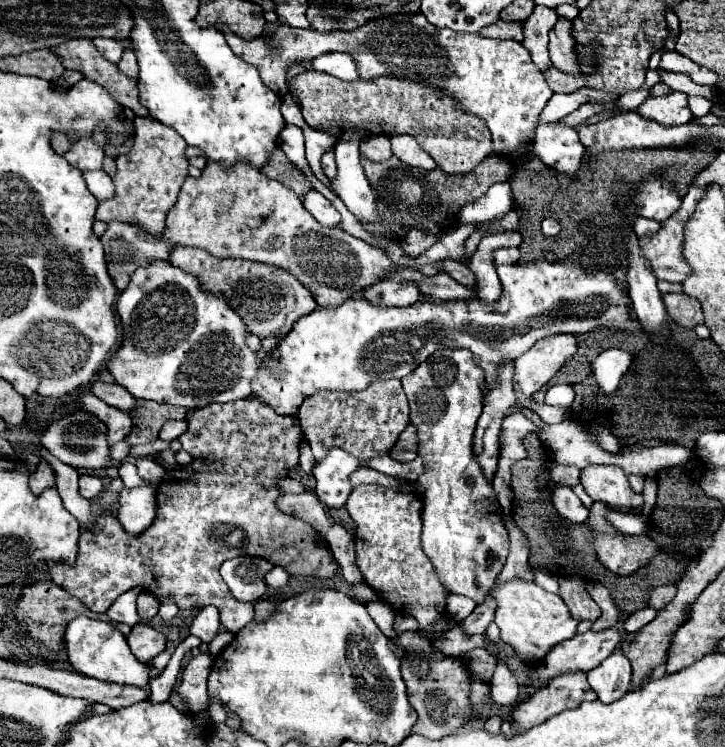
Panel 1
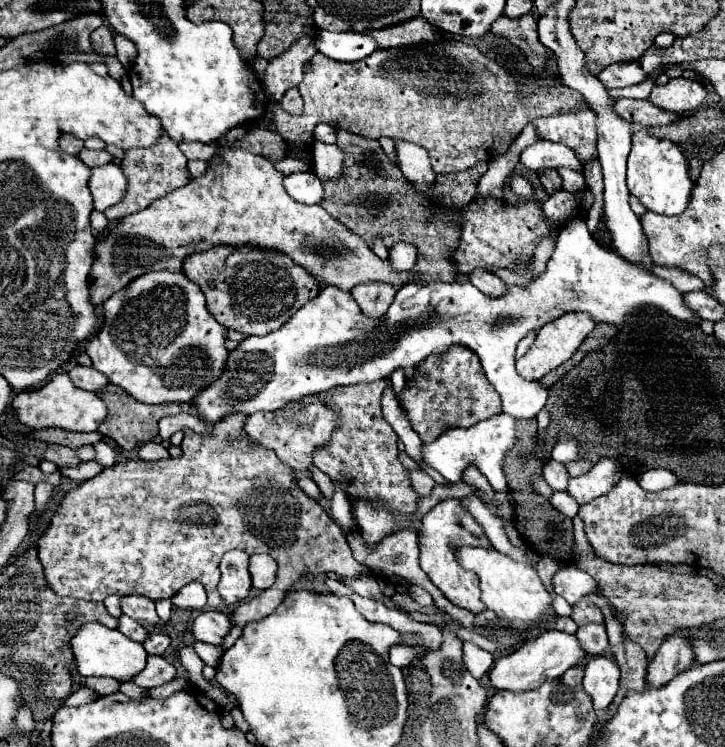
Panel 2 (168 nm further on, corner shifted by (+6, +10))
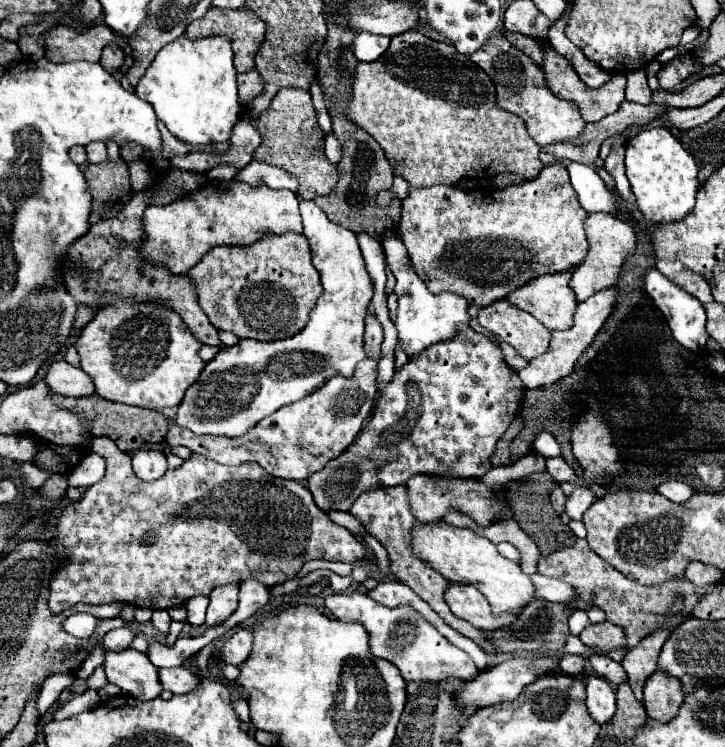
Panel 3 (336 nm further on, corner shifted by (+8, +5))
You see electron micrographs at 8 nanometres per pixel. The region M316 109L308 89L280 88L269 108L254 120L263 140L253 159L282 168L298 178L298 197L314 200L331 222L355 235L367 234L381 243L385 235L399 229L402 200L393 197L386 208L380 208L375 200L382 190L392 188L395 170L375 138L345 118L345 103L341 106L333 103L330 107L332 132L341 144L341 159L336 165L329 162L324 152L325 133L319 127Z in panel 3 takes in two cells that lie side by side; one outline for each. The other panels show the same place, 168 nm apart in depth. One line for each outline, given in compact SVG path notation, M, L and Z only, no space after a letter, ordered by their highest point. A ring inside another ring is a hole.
M280 88L269 108L254 120L263 140L253 159L282 168L298 178L298 197L307 201L332 193L338 180L336 165L329 162L324 152L325 133L319 127L316 109L308 89Z
M333 103L329 111L332 132L341 144L341 159L336 164L338 180L332 193L315 197L314 203L323 210L331 222L351 230L355 235L367 234L381 243L385 235L399 229L402 200L393 197L386 208L380 208L375 200L382 190L392 188L395 170L387 161L386 152L381 149L381 145L371 134L345 118L344 110L345 103L341 103L341 106Z

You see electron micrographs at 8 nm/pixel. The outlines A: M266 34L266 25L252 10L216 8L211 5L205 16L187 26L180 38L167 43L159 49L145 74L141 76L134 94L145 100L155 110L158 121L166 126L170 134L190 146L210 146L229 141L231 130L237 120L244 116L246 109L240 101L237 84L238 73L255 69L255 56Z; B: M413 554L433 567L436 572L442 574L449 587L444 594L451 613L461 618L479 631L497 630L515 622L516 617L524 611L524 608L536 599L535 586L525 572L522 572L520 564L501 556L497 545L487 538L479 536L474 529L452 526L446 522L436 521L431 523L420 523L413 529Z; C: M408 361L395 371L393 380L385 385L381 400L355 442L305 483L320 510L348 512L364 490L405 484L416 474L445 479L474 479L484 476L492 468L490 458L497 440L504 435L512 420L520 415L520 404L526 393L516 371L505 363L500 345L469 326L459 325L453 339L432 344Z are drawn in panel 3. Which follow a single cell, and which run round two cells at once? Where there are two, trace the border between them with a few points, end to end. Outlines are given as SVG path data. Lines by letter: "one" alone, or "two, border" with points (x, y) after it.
A: two, border (184, 35), (192, 39), (215, 34), (226, 36), (231, 42), (233, 64), (237, 73)
B: two, border (449, 581), (455, 579), (473, 585), (495, 611), (510, 611), (516, 616)
C: one

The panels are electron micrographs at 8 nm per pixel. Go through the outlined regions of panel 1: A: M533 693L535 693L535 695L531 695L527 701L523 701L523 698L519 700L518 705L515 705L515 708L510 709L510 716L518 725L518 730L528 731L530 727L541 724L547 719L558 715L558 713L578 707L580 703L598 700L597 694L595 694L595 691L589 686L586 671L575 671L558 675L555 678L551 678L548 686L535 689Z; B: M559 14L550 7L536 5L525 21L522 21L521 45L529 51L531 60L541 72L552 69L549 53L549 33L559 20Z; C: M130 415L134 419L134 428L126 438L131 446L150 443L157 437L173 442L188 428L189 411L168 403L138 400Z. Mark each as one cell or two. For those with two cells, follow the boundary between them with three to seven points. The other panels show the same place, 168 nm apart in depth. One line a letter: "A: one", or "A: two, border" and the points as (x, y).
A: one
B: one
C: two, border (186, 419), (169, 419), (158, 431), (158, 436)

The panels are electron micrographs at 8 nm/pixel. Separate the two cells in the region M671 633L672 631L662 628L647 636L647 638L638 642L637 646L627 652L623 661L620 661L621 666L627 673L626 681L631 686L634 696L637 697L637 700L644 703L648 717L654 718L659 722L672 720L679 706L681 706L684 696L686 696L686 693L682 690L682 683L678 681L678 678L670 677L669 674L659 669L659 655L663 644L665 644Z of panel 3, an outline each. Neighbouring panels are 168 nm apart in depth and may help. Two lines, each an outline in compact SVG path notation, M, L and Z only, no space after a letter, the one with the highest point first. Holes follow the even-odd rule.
M662 628L647 636L647 638L638 642L637 646L634 646L632 650L627 652L623 661L620 661L621 666L627 673L626 681L639 701L643 699L643 690L647 678L655 670L659 669L659 655L663 644L665 644L671 633L672 631Z
M660 669L647 678L643 694L642 703L648 717L659 722L672 720L686 696L678 678L670 677Z

